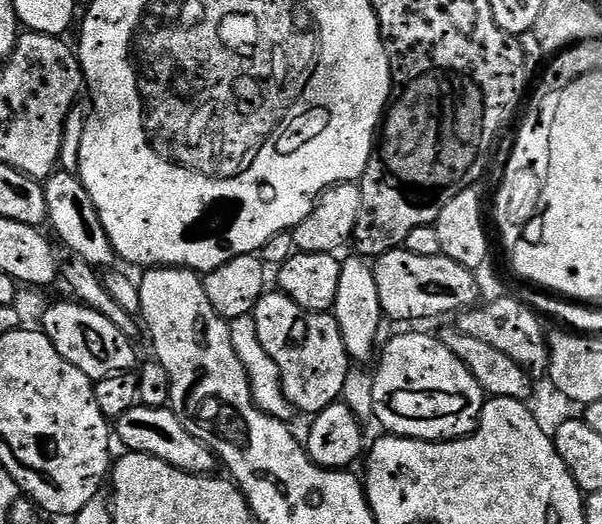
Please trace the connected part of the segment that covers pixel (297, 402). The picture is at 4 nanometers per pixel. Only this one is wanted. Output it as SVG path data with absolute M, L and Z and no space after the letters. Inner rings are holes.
M267 292L256 304L252 317L260 344L276 360L284 392L299 415L313 416L342 398L352 360L344 348L333 313L305 310L287 294Z

